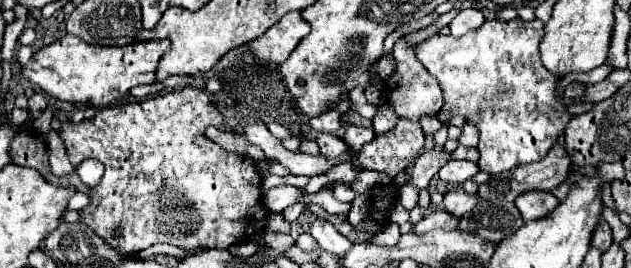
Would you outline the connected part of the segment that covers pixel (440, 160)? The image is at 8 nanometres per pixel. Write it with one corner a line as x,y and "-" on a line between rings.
435,146
433,150
425,150
421,156
417,156
411,166
405,170
409,174
409,184
417,188
425,188
429,180
439,172
439,168
449,160
449,154
443,152
441,146

